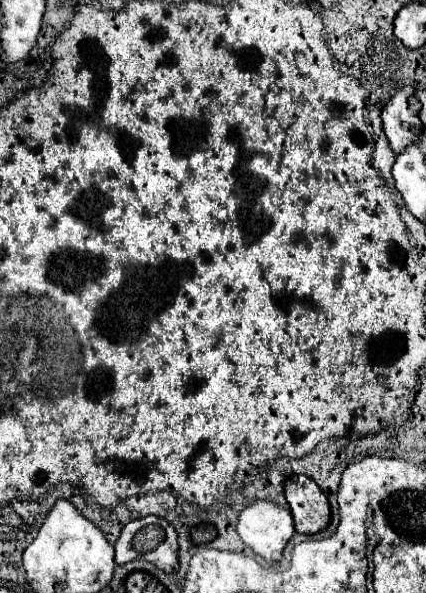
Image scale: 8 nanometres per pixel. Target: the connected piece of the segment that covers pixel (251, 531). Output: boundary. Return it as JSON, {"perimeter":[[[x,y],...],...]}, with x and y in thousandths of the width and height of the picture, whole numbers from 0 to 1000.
{"perimeter":[[[622,841],[580,848],[556,872],[561,906],[627,949],[660,943],[660,929],[688,895],[683,865]]]}

